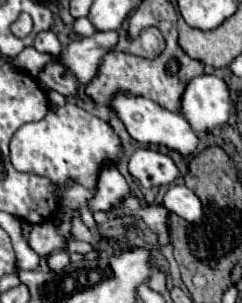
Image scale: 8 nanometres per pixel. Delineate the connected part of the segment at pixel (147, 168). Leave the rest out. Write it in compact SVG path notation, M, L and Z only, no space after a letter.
M137 149L129 159L129 173L143 187L171 185L179 179L179 169L175 163L157 151Z

